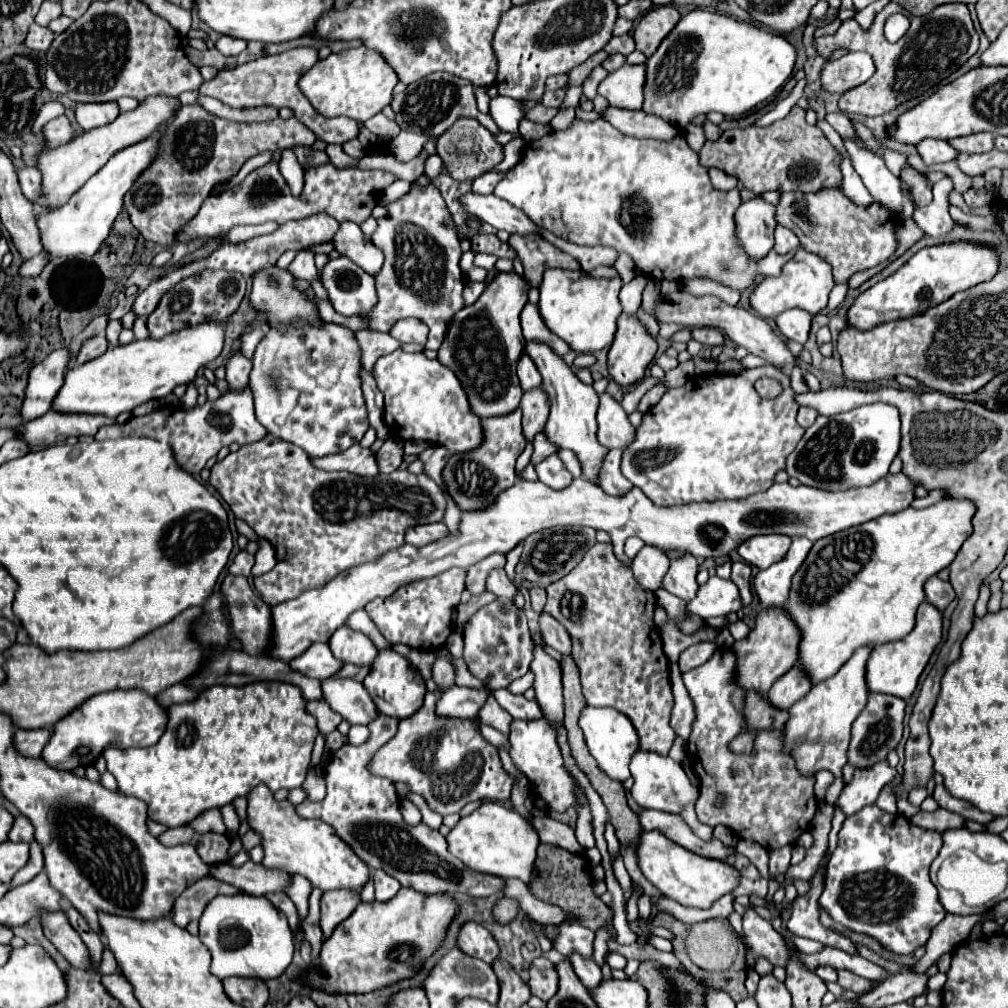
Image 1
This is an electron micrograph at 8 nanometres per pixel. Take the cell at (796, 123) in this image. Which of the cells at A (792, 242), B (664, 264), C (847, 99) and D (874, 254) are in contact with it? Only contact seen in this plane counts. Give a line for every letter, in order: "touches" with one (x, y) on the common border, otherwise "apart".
A: apart
B: touches (701, 163)
C: apart
D: touches (811, 191)

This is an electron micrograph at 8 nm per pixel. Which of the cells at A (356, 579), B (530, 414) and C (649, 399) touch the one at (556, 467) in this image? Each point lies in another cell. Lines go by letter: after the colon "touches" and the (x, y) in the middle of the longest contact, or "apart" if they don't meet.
A: touches (552, 487)
B: apart
C: apart

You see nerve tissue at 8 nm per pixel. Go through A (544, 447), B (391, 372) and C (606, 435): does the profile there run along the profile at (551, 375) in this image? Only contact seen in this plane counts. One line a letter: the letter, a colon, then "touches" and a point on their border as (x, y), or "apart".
A: touches (551, 441)
B: apart
C: touches (596, 425)

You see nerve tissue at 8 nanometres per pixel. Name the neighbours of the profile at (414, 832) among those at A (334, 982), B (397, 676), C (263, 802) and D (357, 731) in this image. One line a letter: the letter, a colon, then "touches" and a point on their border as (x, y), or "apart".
A: touches (425, 893)
B: touches (389, 715)
C: touches (336, 835)
D: touches (365, 740)

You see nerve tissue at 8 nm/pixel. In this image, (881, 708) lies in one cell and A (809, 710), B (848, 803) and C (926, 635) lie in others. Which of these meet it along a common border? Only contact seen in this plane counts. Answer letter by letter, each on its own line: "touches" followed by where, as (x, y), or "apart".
A: touches (852, 725)
B: touches (871, 767)
C: touches (888, 694)

